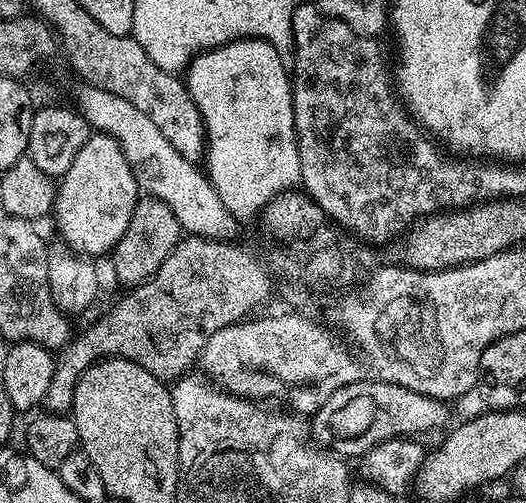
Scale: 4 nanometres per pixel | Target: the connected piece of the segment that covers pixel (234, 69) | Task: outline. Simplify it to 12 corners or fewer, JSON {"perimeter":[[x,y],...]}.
{"perimeter":[[256,37],[195,54],[205,172],[235,217],[301,182],[292,78]]}

